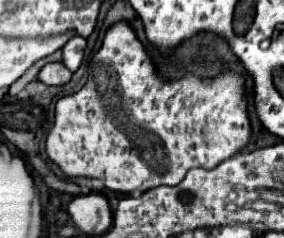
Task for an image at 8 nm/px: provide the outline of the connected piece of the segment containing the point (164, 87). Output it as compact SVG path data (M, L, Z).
M127 22L109 28L93 60L97 60L97 68L93 68L87 84L77 94L57 102L55 124L47 136L49 158L67 176L97 178L103 180L105 188L115 192L147 192L161 184L177 186L191 168L211 170L247 146L251 128L243 96L243 78L239 74L223 72L213 80L199 80L185 72L185 78L165 82L155 74L149 52Z

